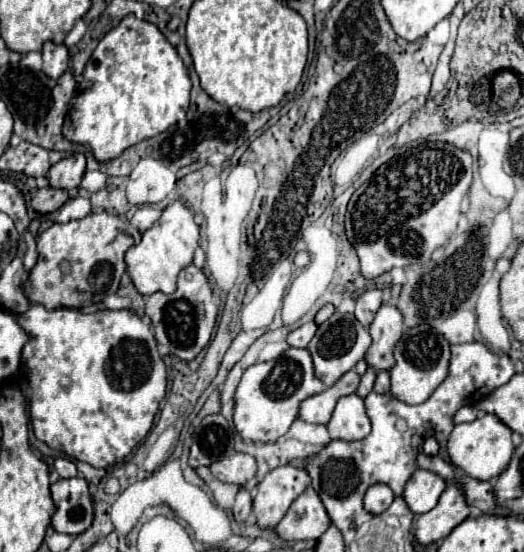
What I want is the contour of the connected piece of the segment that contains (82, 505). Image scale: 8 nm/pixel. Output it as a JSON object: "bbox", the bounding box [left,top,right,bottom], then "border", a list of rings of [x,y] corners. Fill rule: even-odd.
{"bbox":[50,478,94,536],"border":[[[60,478],[50,486],[50,492],[56,504],[56,512],[52,516],[52,528],[56,532],[76,536],[90,528],[94,502],[84,478]]]}

